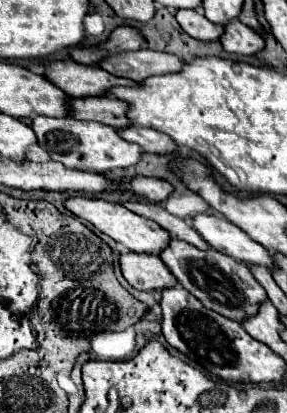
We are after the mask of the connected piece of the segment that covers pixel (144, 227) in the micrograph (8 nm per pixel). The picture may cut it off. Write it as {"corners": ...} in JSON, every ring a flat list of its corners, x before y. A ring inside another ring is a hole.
{"corners":[[71,197,65,201,65,207,77,215,79,219,89,221,91,225,95,225,99,231,103,231,105,235,109,235,111,239,115,239,117,243,125,245,127,249,131,249,133,253,149,253,149,255,159,255,171,241,171,235,161,229,159,225,151,223,149,219,143,219,139,215,135,215,133,211,125,209,123,205,117,203,107,203,103,199,91,199,91,197]]}

